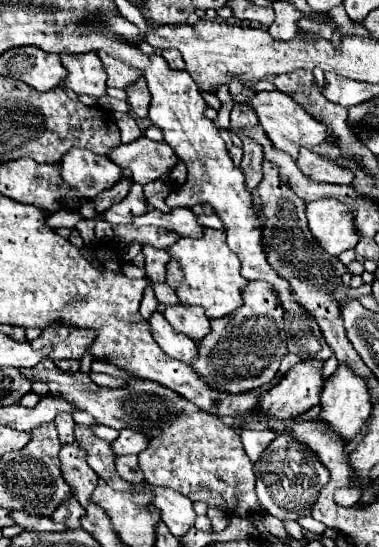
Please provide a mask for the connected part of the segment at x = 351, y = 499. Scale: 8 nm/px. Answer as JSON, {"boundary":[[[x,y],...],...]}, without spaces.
{"boundary":[[[359,485],[347,487],[347,489],[339,489],[339,491],[335,493],[335,501],[337,501],[339,505],[343,505],[343,507],[351,507],[351,505],[357,503],[357,499],[361,497],[361,493],[363,493],[363,489],[361,489]]]}

